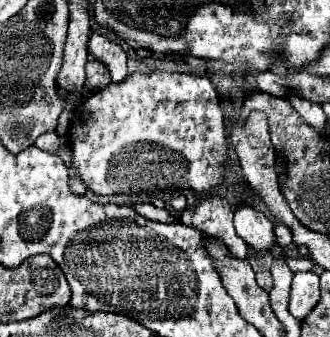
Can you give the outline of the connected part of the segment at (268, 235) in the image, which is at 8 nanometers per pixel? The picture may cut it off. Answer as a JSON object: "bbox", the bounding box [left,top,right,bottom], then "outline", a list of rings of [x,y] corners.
{"bbox":[234,209,276,251],"outline":[[[236,209],[234,211],[236,233],[252,247],[254,251],[270,251],[276,245],[274,223],[258,209]]]}

